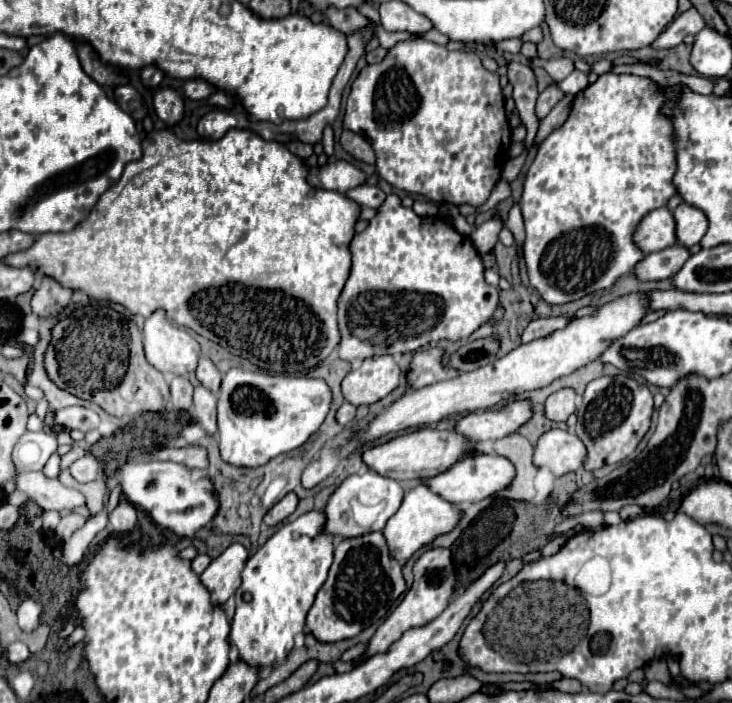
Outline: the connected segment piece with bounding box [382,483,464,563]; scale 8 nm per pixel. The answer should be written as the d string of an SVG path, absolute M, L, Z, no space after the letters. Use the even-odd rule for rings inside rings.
M420 483L404 495L400 509L388 519L382 531L388 541L392 557L398 559L400 563L406 563L416 551L430 545L436 537L450 533L462 521L462 517L464 517L462 509L458 509L454 503L444 501L438 493L432 493L432 489L426 483Z

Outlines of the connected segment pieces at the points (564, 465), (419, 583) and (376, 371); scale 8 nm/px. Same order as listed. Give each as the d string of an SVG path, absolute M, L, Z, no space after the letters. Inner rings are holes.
M550 429L534 447L534 465L550 469L556 477L578 471L588 459L586 445L568 431Z
M428 549L428 551L424 551L414 565L414 577L416 579L414 579L410 591L406 593L406 597L402 599L402 603L390 613L390 617L376 629L376 633L368 641L368 647L362 655L362 661L366 661L372 655L386 653L390 649L390 645L402 637L404 631L432 623L448 607L448 601L450 601L452 591L456 587L456 573L454 573L454 565L450 559L450 549Z
M392 355L368 357L342 381L344 399L352 405L370 405L384 399L400 383L400 367Z

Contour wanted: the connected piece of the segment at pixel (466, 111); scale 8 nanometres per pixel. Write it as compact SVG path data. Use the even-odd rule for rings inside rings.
M416 39L416 41L400 41L396 43L386 59L382 63L376 63L376 65L368 65L360 71L360 75L356 77L356 81L352 83L352 93L348 97L348 103L346 103L346 113L344 113L344 129L352 131L352 133L358 133L362 135L376 151L376 169L380 173L382 179L386 179L392 187L396 189L402 189L402 191L408 191L408 193L416 193L416 195L424 195L426 199L434 201L434 203L450 203L450 205L472 205L472 207L478 207L482 205L490 193L492 193L492 187L496 185L496 181L500 179L500 173L502 173L502 167L508 159L508 147L510 147L510 125L508 125L508 119L506 119L506 109L504 109L504 95L502 95L502 89L500 89L500 81L498 81L498 75L496 73L490 73L482 67L480 63L480 57L474 53L474 51L450 51L442 45L436 45L432 41L426 41L426 39Z

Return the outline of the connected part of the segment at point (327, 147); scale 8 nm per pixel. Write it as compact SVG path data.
M326 125L326 127L324 127L322 145L324 145L324 153L326 153L326 155L332 155L332 153L334 153L334 133L332 125Z

